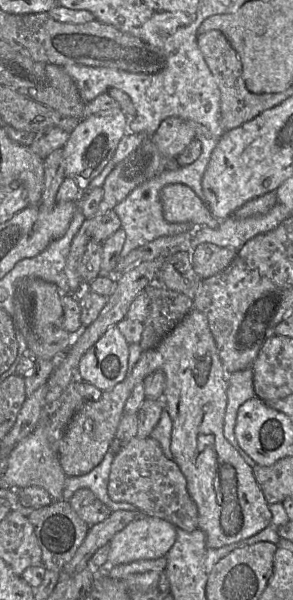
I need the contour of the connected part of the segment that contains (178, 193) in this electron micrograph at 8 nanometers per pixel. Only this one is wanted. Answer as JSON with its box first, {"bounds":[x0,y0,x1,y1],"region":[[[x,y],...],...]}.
{"bounds":[160,184,219,229],"region":[[[169,184],[162,188],[160,200],[164,218],[171,223],[206,225],[212,229],[219,226],[206,204],[185,184]]]}

